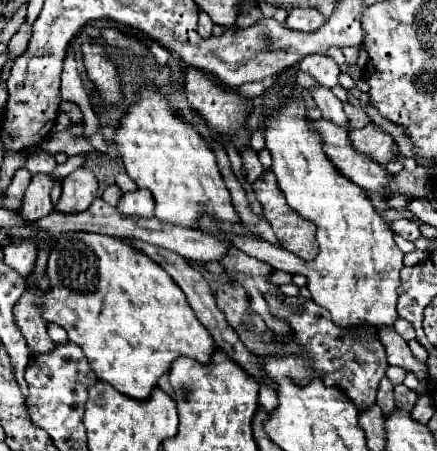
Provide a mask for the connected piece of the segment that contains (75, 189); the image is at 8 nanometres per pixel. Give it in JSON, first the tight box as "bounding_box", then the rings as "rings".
{"bounding_box":[55,169,97,213],"rings":[[[77,169],[63,179],[63,193],[55,205],[59,213],[81,213],[97,199],[97,179],[89,169]]]}

